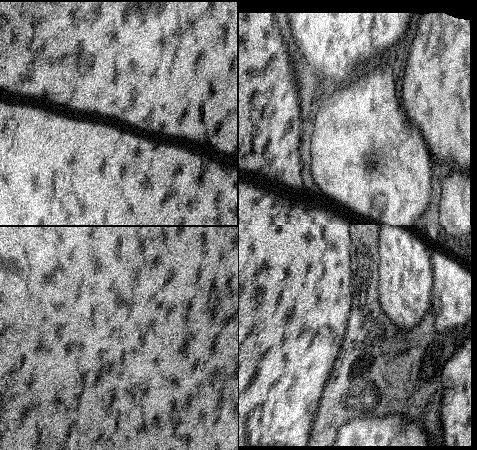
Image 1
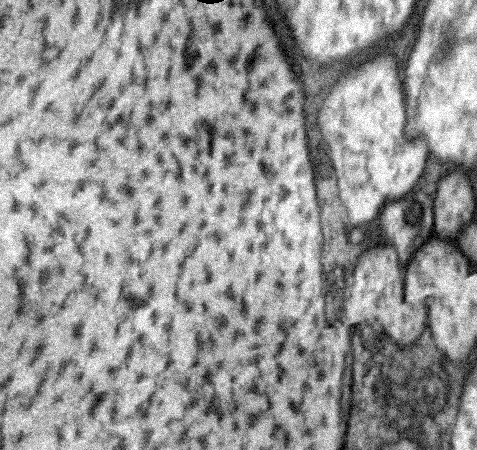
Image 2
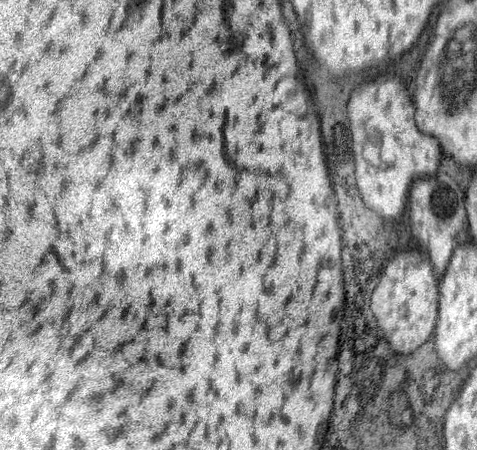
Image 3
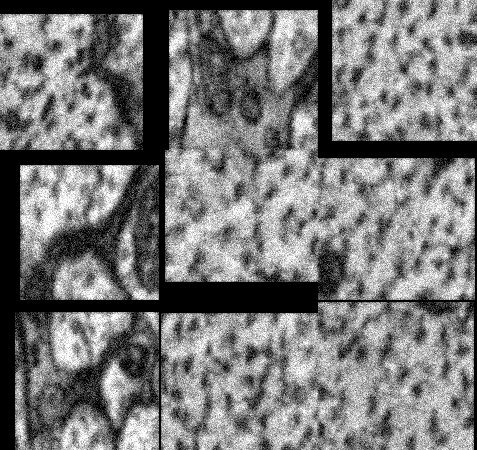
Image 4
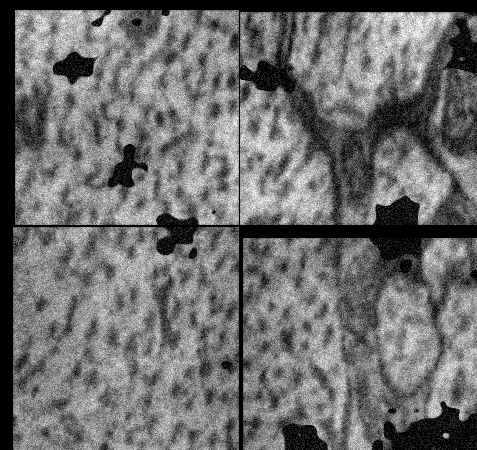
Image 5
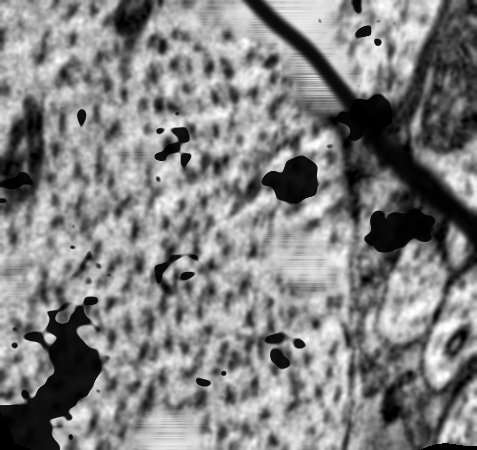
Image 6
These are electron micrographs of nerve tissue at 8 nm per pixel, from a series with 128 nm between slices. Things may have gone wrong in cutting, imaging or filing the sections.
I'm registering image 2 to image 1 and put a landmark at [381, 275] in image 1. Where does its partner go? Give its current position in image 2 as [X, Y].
[355, 302]

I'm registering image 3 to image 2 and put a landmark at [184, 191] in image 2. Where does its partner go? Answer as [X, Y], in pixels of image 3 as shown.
[189, 186]

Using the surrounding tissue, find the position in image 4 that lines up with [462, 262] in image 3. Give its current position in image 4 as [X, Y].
[138, 410]

